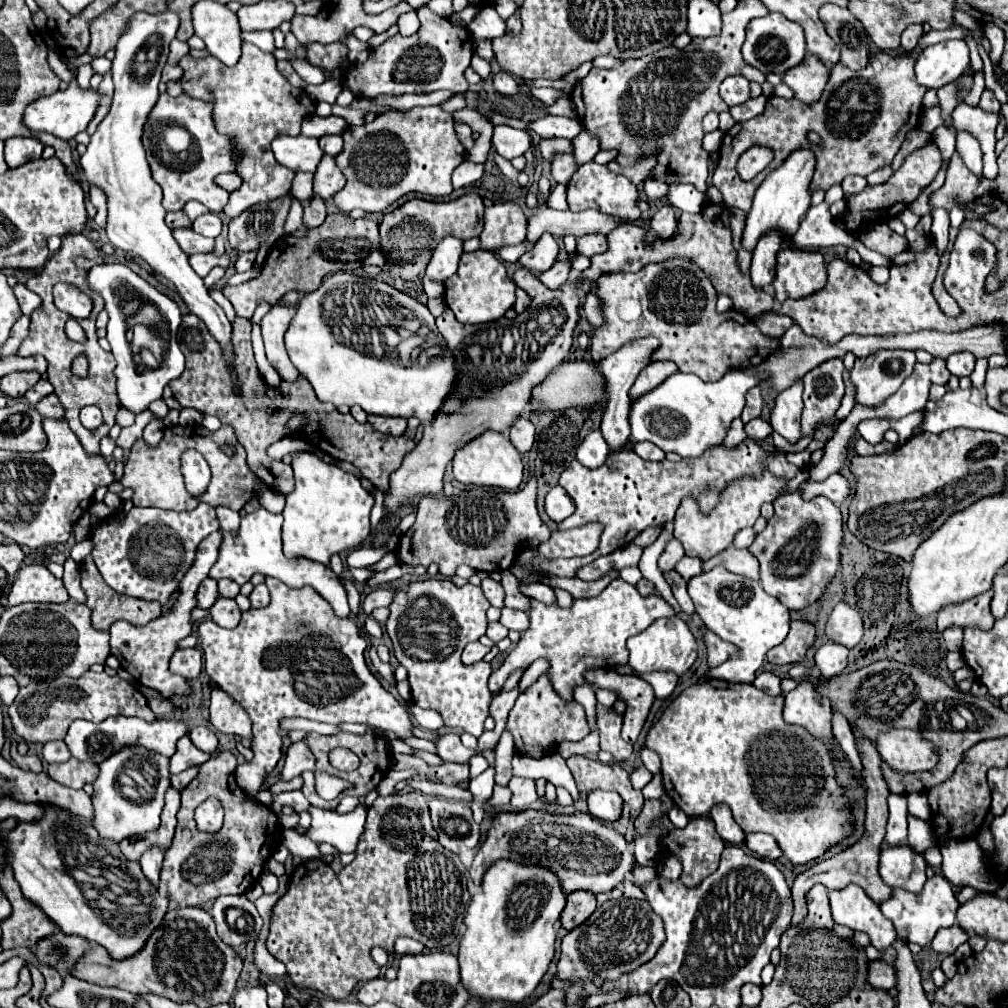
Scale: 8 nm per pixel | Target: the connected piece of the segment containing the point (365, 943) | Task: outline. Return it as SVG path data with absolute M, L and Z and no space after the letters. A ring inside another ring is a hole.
M408 791L378 797L368 811L364 833L358 839L356 859L350 865L335 874L321 859L310 859L302 861L292 871L288 893L276 903L272 913L266 949L288 967L288 975L296 985L316 989L332 999L346 999L358 983L380 975L378 965L370 957L372 947L386 947L388 953L392 953L396 937L416 939L430 951L442 951L448 947L456 939L468 907L470 897L466 883L468 869L462 865L458 855L442 849L438 843L438 835L430 823L428 803L422 793Z

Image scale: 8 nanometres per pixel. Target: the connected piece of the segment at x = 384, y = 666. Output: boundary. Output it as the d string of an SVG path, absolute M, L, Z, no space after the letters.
M370 647L370 659L372 659L372 665L378 671L378 675L384 677L384 679L388 679L388 681L392 681L392 669L390 669L388 663L380 661L380 657L376 655L376 647Z

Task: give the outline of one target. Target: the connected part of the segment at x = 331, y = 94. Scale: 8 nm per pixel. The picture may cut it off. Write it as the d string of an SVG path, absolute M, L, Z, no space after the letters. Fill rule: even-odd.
M328 79L322 85L308 85L306 93L314 99L314 101L328 101L330 105L336 103L336 97L340 95L342 87L338 79Z

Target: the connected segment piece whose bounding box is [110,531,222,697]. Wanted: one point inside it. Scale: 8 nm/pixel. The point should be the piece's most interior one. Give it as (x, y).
(145, 652)

